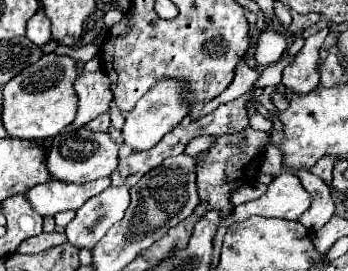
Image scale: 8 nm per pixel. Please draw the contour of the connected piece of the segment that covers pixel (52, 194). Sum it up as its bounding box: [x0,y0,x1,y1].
[26,177,110,215]

